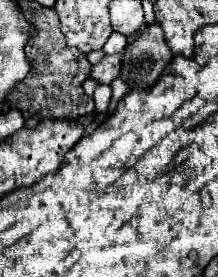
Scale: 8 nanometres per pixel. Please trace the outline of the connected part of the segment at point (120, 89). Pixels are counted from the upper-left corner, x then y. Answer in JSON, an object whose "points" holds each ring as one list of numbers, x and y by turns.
{"points":[[116,78,116,80,112,82,112,86,114,86,114,92,112,92,112,102,110,102,110,110,108,110,108,114,110,114,110,112,116,108,118,100,120,100,120,98,122,98,122,96,124,96,128,90,130,90,130,88,128,88,128,86,126,86,126,84,120,80,120,78]]}

